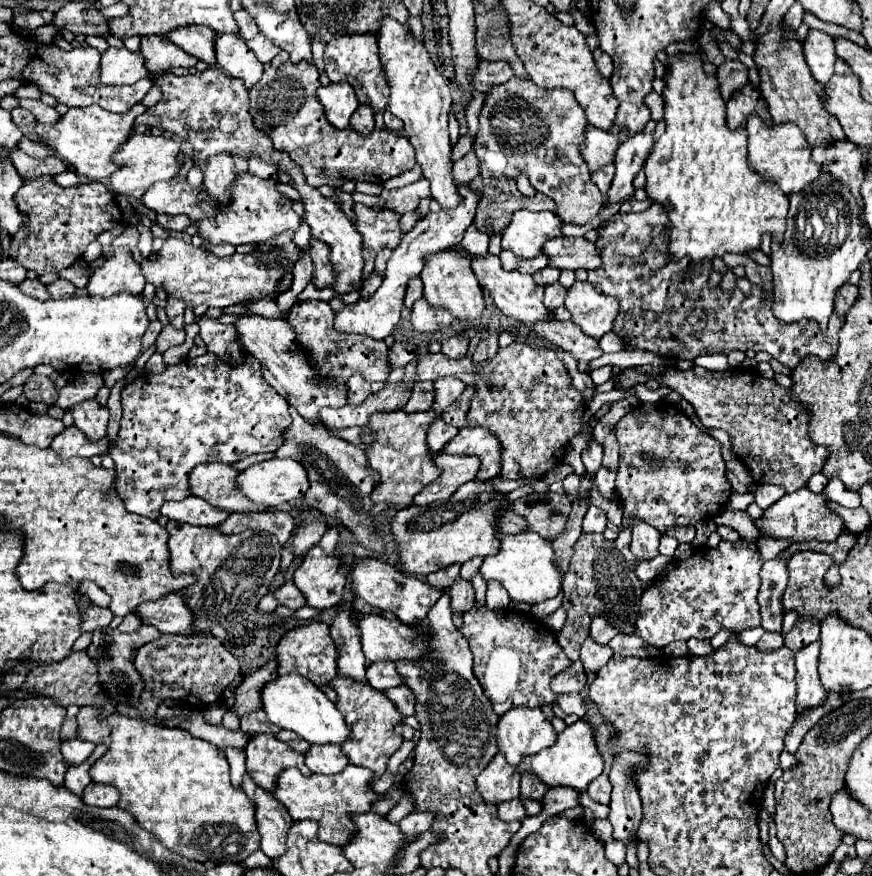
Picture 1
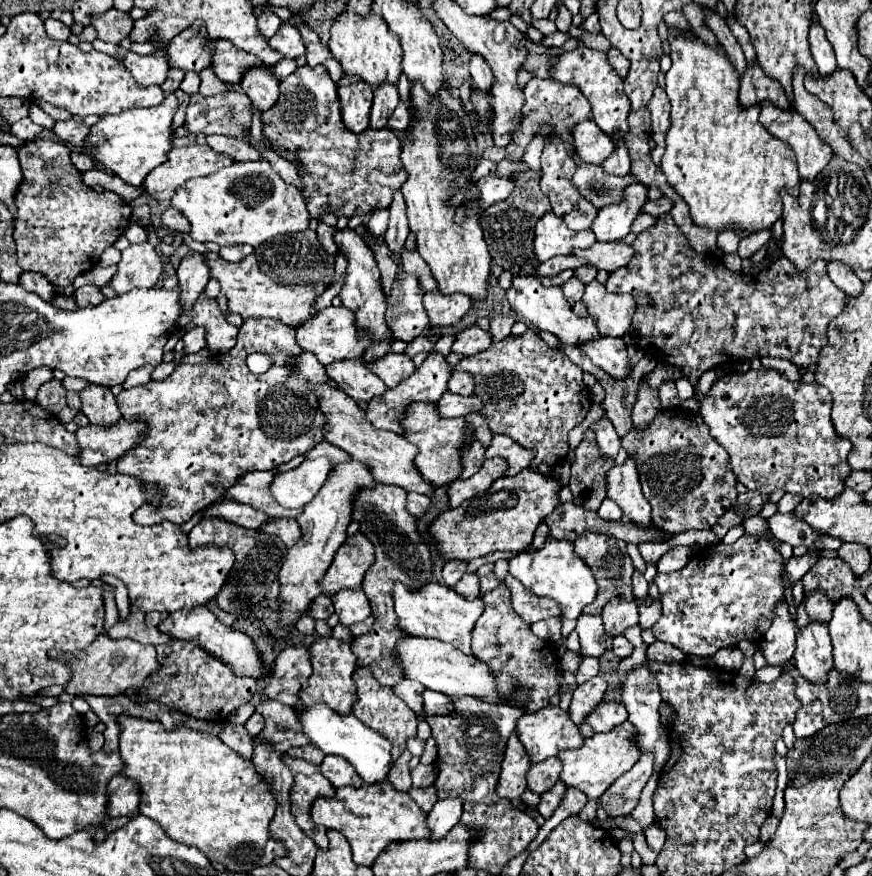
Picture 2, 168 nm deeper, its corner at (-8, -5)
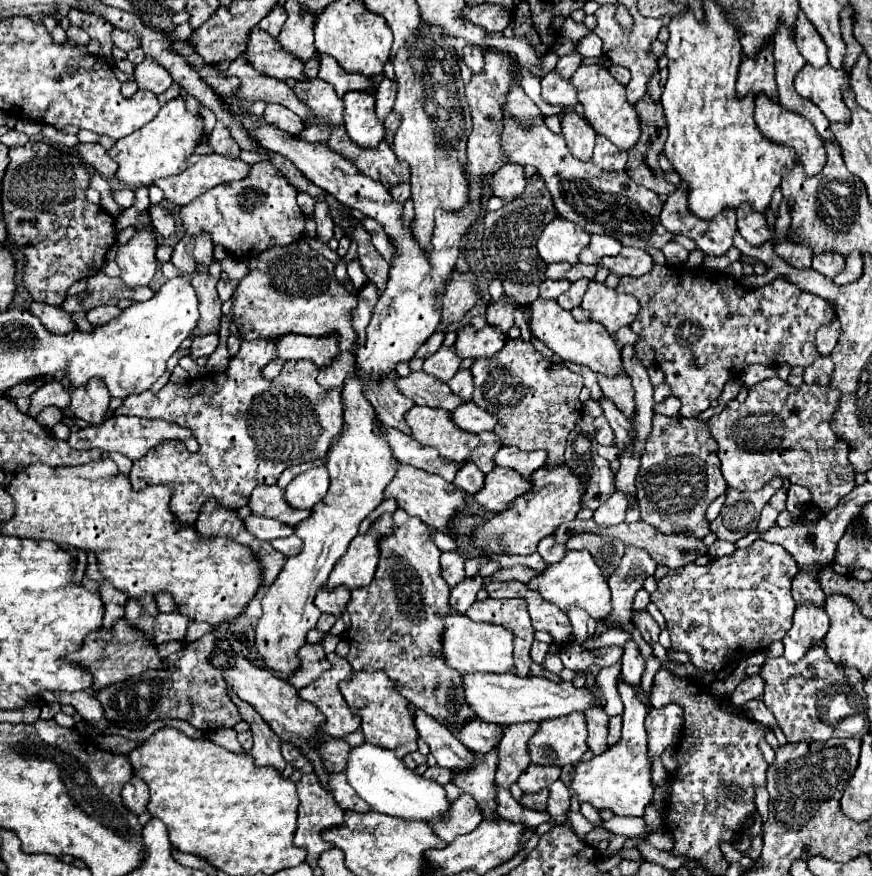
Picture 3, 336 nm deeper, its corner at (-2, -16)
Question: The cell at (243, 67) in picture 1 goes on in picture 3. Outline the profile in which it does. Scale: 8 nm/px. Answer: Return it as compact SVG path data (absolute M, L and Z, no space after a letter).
M267 104L263 118L287 134L297 134L301 132L301 126L303 126L301 118L293 116L293 112L289 112L287 108L281 108L281 104Z

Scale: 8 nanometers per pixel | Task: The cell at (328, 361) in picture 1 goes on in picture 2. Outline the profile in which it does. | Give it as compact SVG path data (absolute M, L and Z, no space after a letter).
M389 353L373 363L369 363L369 369L379 375L383 379L383 383L387 387L395 387L399 385L403 379L411 377L411 373L415 373L415 365L413 359L407 355L397 355L397 353Z

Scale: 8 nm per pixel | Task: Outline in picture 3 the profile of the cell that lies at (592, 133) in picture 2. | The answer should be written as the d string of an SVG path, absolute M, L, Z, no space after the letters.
M571 110L561 118L561 128L563 128L563 138L567 142L569 152L577 160L589 162L591 156L593 156L595 138L597 138L597 134L589 126L589 122L583 116L579 116L577 112Z

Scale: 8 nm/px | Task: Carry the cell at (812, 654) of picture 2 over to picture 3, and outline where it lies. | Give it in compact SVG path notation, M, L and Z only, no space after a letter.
M813 604L799 606L793 616L793 626L785 634L783 644L785 644L785 658L787 662L795 664L801 658L809 654L815 642L823 640L829 630L829 618L823 608L817 608Z

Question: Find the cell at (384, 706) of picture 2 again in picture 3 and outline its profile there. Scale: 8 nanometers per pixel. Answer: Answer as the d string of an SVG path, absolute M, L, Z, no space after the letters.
M355 672L351 680L339 684L339 690L349 708L361 716L361 732L365 736L365 742L389 748L397 754L397 758L403 758L405 754L417 750L419 734L413 726L413 718L409 716L409 712L405 712L407 700L395 690L395 684L385 676L385 672Z

